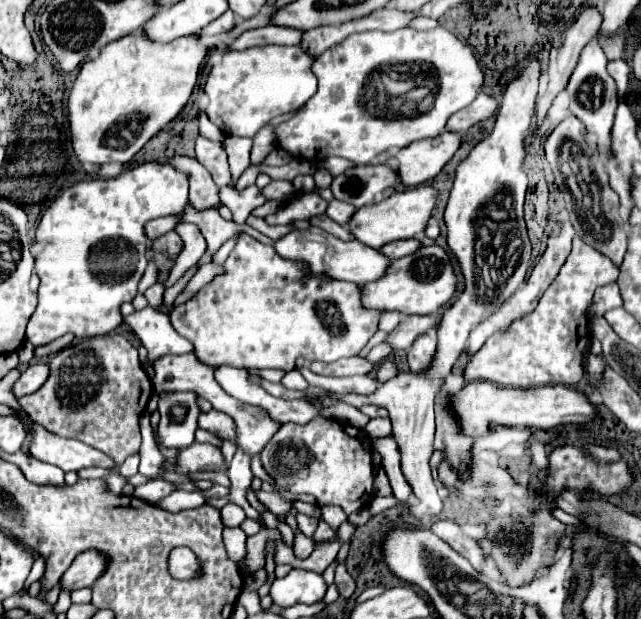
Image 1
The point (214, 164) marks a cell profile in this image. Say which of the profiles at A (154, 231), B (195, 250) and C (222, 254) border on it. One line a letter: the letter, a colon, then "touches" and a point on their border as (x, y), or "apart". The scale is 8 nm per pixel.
A: apart
B: apart
C: apart

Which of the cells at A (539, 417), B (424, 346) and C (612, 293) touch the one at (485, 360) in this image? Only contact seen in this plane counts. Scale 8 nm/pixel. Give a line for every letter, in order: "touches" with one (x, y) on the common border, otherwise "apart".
A: touches (521, 387)
B: apart
C: touches (592, 298)

